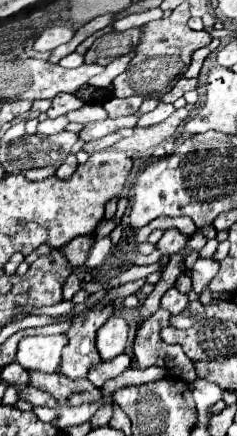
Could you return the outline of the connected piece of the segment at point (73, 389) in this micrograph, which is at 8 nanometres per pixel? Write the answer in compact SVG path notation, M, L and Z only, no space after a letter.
M28 372L28 374L30 374L30 384L34 388L50 392L58 400L58 404L78 406L82 402L94 402L94 400L102 398L100 390L94 384L90 384L88 378L70 380L70 378L62 376L60 372L54 372L54 374Z

